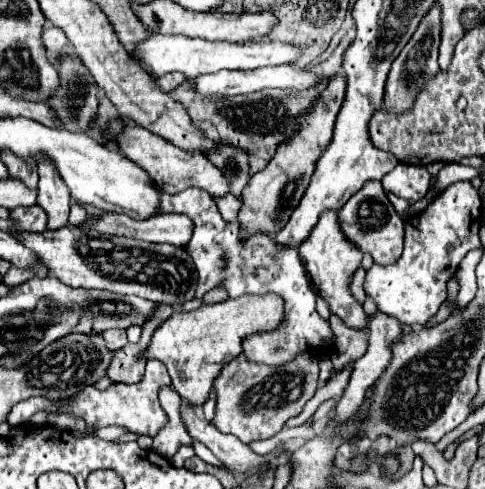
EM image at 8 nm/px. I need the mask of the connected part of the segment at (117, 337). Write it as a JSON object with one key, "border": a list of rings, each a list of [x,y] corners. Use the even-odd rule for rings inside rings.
{"border":[[[108,329],[108,331],[104,331],[102,335],[104,335],[104,339],[106,339],[108,349],[112,349],[112,351],[116,351],[116,349],[120,349],[120,347],[124,347],[124,345],[128,343],[128,339],[126,339],[126,329],[124,329],[124,331],[120,331],[120,329]]]}

